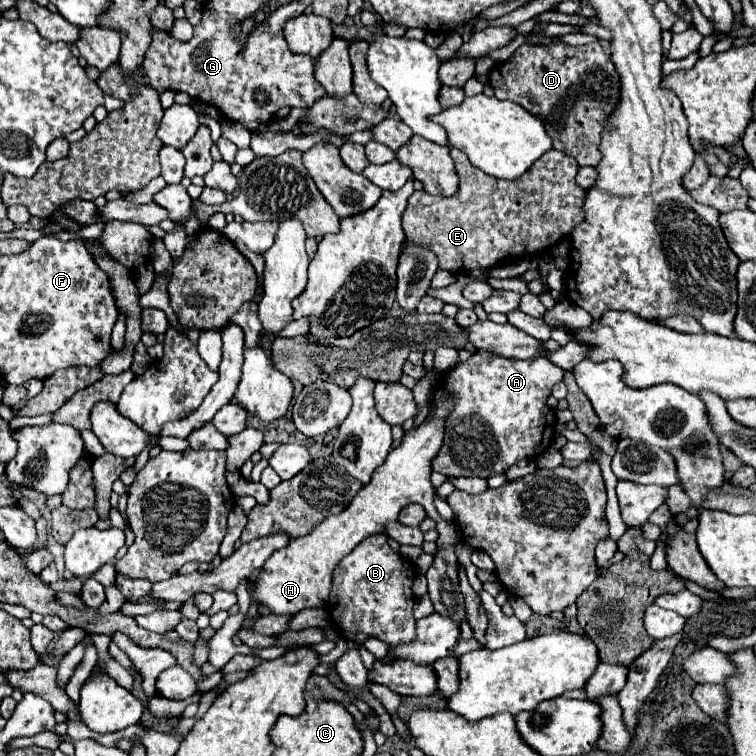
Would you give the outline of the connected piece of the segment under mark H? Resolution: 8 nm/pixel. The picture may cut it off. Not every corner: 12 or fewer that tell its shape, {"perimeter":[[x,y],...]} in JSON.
{"perimeter":[[451,399],[407,431],[343,513],[265,561],[255,603],[323,607],[335,565],[423,505],[437,547],[459,543],[435,508],[431,461]]}

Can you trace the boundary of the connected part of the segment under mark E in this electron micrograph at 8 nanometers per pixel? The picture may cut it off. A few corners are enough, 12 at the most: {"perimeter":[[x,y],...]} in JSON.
{"perimeter":[[451,149],[455,197],[415,191],[409,243],[469,271],[551,249],[583,221],[577,161],[495,179]]}

